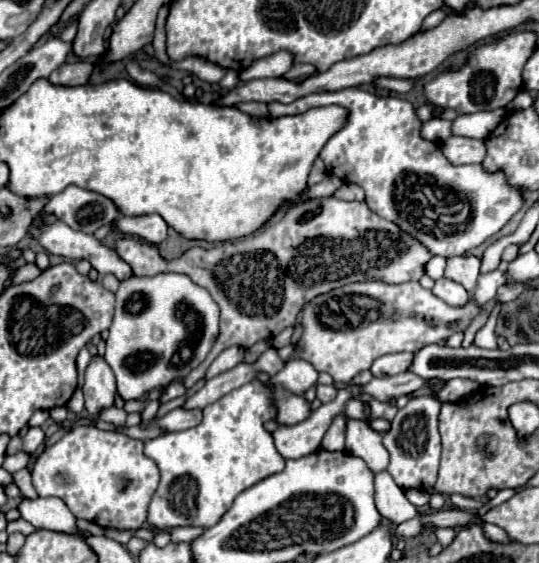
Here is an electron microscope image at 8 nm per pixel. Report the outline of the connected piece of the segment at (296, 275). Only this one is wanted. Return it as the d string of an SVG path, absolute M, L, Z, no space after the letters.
M335 196L321 198L321 200L301 200L289 208L289 212L271 228L263 228L251 236L239 238L235 242L223 242L211 250L205 248L191 248L181 258L171 262L163 260L155 246L143 244L135 238L121 238L115 246L117 254L125 258L133 266L137 276L153 276L159 272L181 272L187 274L197 286L205 288L213 300L221 308L221 332L217 336L215 346L211 348L209 356L183 380L185 388L191 388L195 382L205 378L209 364L229 346L251 348L253 344L277 336L287 326L297 322L299 308L311 302L315 296L327 294L329 290L341 288L351 282L365 282L365 280L381 280L387 284L403 284L409 280L421 280L425 274L425 266L431 260L431 252L415 240L411 234L403 232L395 222L381 218L379 214L371 212L365 202L345 202Z

